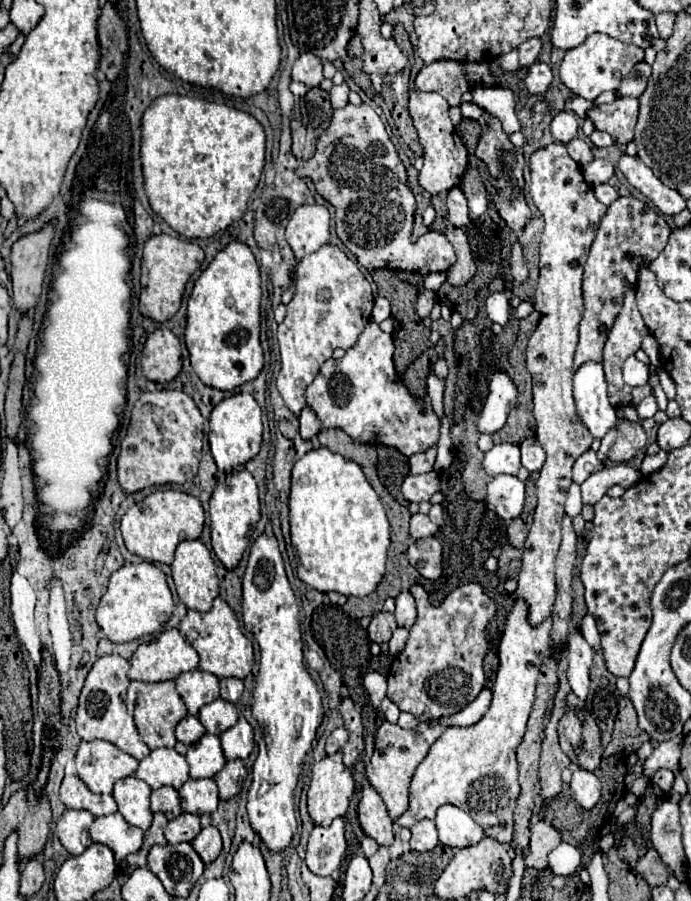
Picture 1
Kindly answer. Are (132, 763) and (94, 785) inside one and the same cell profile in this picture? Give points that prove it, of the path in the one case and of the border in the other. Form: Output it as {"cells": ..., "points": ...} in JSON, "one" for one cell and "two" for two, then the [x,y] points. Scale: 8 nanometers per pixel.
{"cells":"one","points":[[93,782]]}

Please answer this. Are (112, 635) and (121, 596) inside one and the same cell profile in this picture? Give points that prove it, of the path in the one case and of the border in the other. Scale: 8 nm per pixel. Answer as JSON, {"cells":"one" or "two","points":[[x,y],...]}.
{"cells":"one","points":[[117,623]]}

